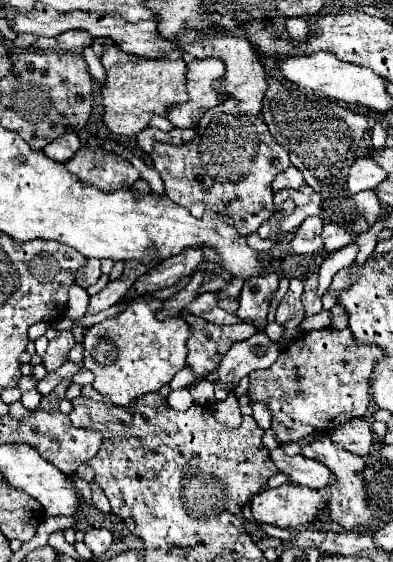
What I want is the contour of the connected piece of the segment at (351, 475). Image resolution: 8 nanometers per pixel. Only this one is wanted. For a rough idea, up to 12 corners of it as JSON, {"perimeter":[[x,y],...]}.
{"perimeter":[[319,437],[301,453],[337,483],[327,507],[341,527],[369,525],[365,459]]}

